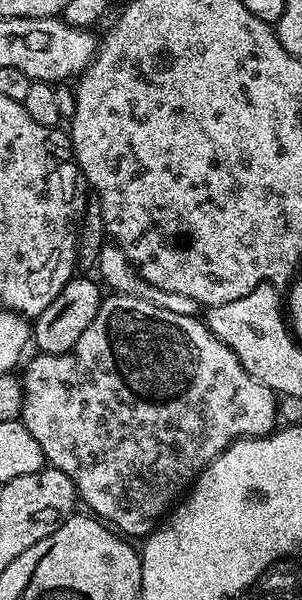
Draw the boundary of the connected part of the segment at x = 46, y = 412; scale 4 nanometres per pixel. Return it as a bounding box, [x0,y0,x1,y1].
[21,294,277,538]

